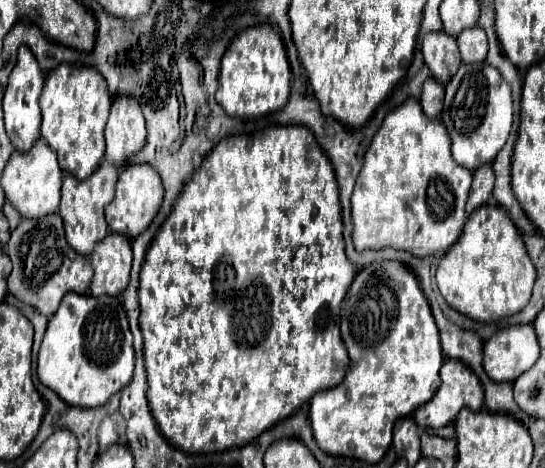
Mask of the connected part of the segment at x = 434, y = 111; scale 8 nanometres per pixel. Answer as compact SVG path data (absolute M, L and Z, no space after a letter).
M430 76L422 86L422 98L420 98L420 106L422 106L422 110L428 118L438 118L440 116L442 94L444 94L444 86L436 78Z

